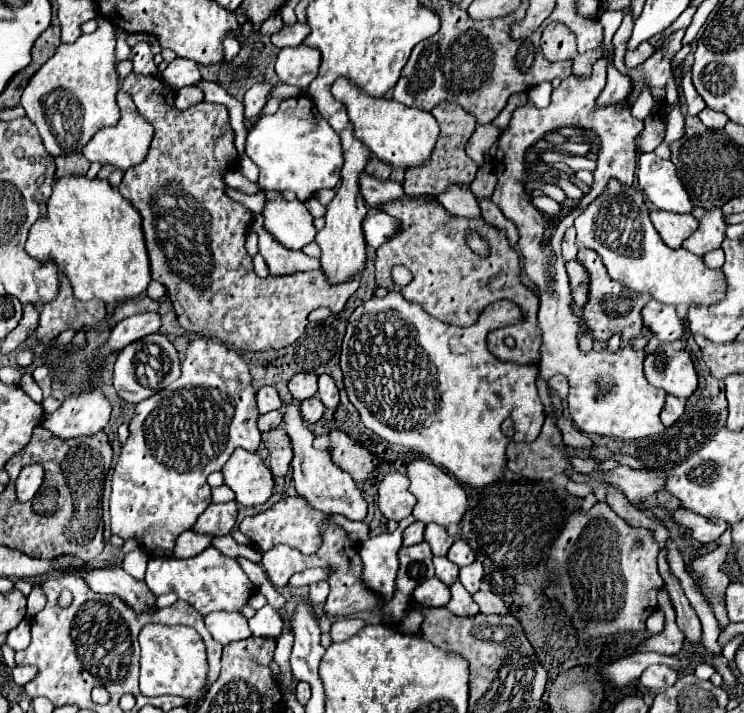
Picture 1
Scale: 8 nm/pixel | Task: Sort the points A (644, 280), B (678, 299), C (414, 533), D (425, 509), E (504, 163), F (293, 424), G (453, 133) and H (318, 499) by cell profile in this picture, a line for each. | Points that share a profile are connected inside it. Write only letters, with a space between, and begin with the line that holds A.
A B
C
D
E
F H
G

